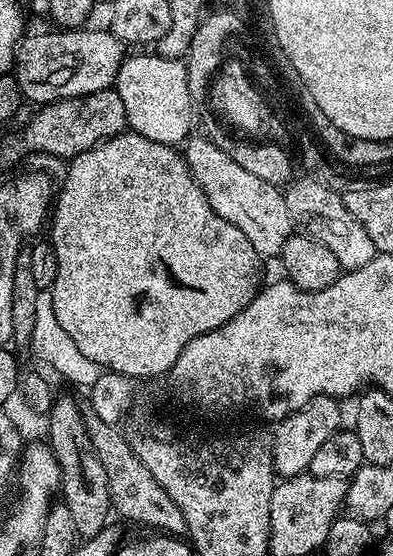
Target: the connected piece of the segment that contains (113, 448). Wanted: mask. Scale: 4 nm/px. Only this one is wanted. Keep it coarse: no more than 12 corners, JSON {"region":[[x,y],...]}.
{"region":[[93,411],[88,439],[115,514],[166,535],[184,515],[133,444]]}

